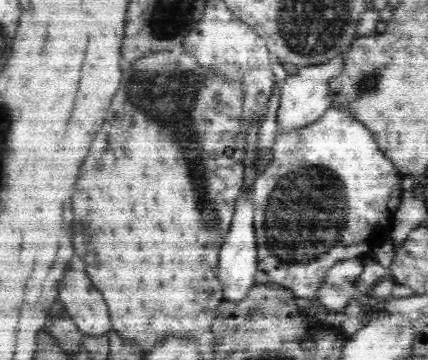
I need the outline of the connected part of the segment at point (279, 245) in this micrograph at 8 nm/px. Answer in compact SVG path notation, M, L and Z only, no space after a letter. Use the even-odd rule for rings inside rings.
M338 108L328 109L316 122L302 129L278 130L271 149L273 159L253 184L257 284L278 284L290 290L294 297L314 300L333 264L351 258L363 262L372 256L364 252L374 252L390 240L386 236L392 232L394 214L405 191L402 186L404 176L374 144L374 135L366 126Z

